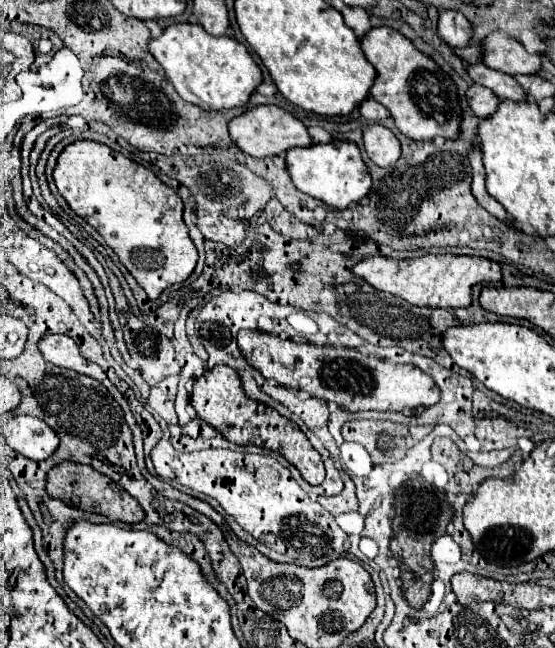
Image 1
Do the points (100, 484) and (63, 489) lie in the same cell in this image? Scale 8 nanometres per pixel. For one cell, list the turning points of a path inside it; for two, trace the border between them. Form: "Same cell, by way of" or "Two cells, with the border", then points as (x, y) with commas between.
Same cell, by way of (67, 479)

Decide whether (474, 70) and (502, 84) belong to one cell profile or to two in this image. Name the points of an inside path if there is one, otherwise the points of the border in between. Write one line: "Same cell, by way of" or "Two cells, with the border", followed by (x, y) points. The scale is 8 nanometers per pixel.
Same cell, by way of (489, 74)

